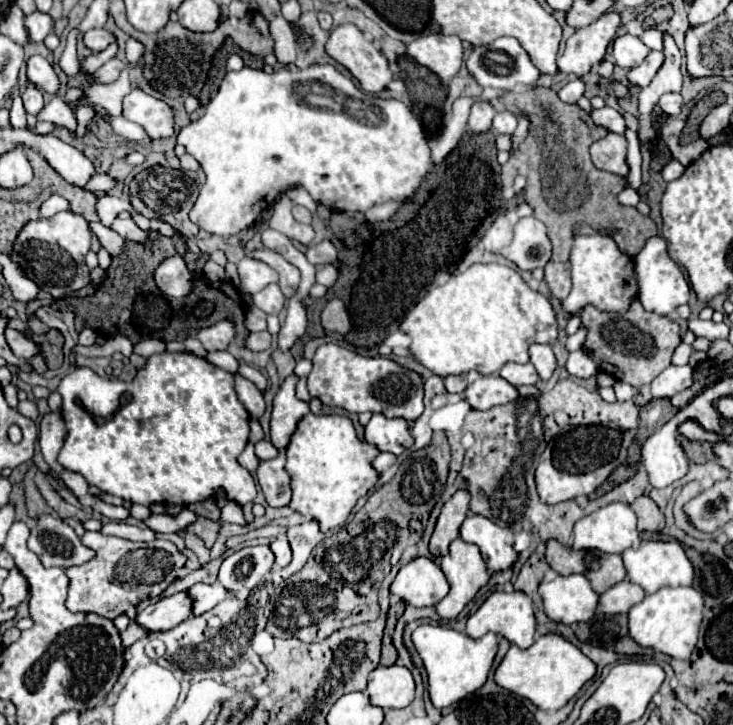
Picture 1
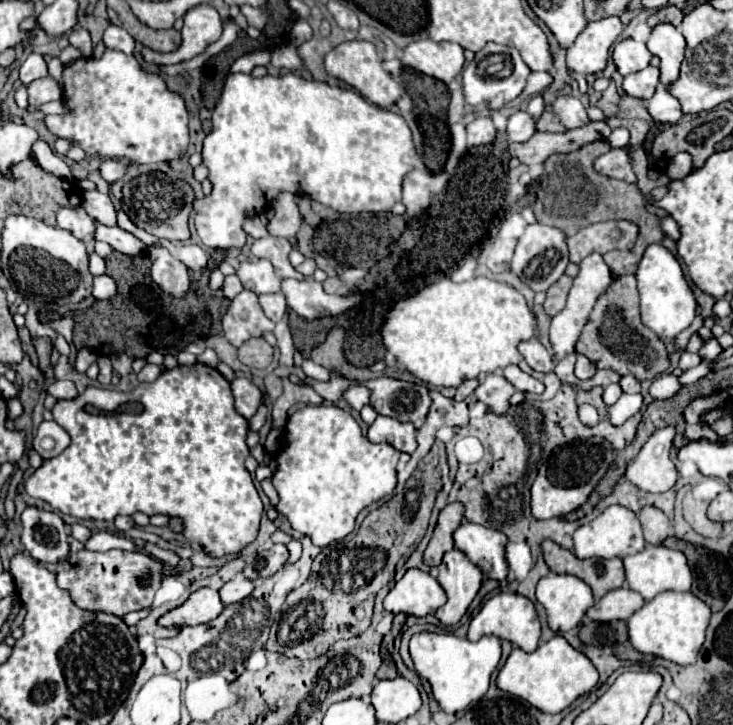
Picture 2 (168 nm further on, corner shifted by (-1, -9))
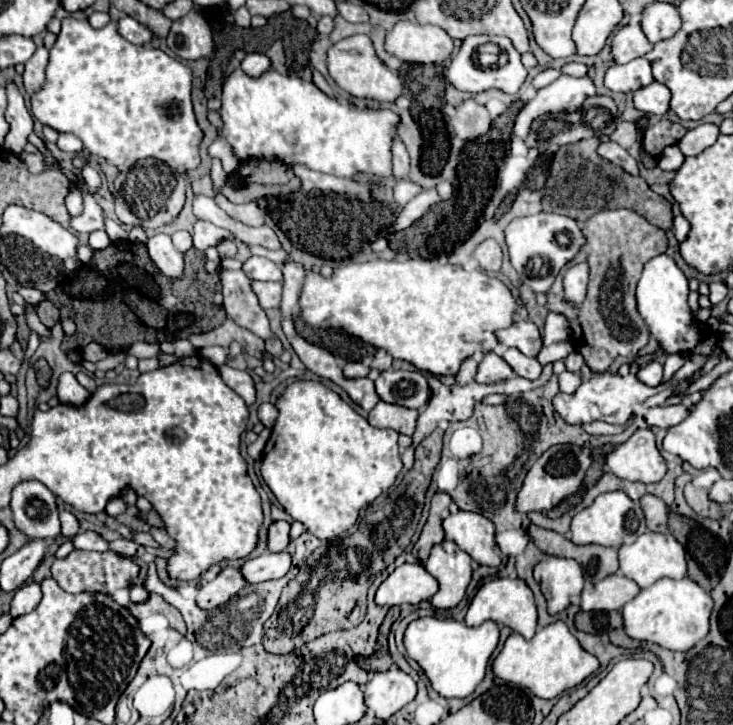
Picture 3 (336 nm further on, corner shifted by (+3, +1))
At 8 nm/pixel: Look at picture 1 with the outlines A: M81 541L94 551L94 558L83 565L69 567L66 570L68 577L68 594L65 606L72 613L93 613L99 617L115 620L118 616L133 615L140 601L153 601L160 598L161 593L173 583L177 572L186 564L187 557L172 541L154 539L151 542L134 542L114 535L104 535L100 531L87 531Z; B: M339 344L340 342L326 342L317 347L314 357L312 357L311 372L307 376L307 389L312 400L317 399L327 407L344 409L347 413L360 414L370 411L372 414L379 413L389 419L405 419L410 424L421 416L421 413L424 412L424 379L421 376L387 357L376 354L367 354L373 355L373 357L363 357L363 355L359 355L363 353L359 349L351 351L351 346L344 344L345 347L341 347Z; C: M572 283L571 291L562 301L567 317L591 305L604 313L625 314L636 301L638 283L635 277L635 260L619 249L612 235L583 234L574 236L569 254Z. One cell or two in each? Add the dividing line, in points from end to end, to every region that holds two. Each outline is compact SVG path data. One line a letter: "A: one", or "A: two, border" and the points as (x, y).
A: one
B: one
C: one

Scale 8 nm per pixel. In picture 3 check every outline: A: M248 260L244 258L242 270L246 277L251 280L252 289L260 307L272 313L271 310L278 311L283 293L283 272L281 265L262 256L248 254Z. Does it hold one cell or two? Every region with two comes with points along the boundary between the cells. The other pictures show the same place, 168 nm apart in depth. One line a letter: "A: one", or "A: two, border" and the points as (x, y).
A: two, border (251, 282), (255, 280), (274, 280), (280, 282)

